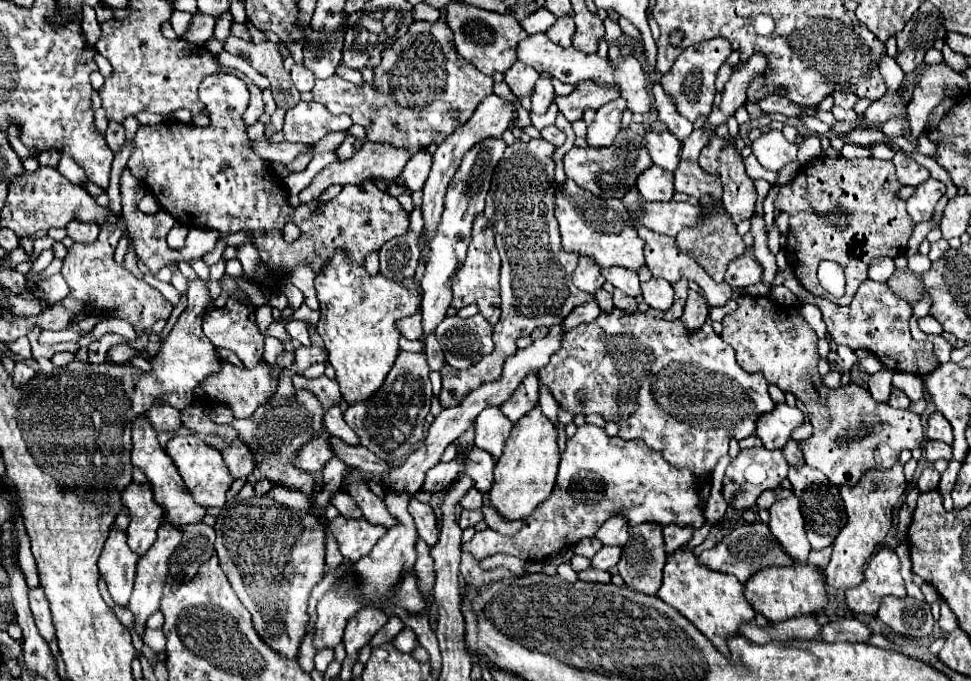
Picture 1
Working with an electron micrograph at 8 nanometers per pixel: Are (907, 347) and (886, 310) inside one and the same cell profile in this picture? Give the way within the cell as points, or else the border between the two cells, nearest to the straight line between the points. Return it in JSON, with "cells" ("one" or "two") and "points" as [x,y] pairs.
{"cells":"one","points":[[883,334]]}

